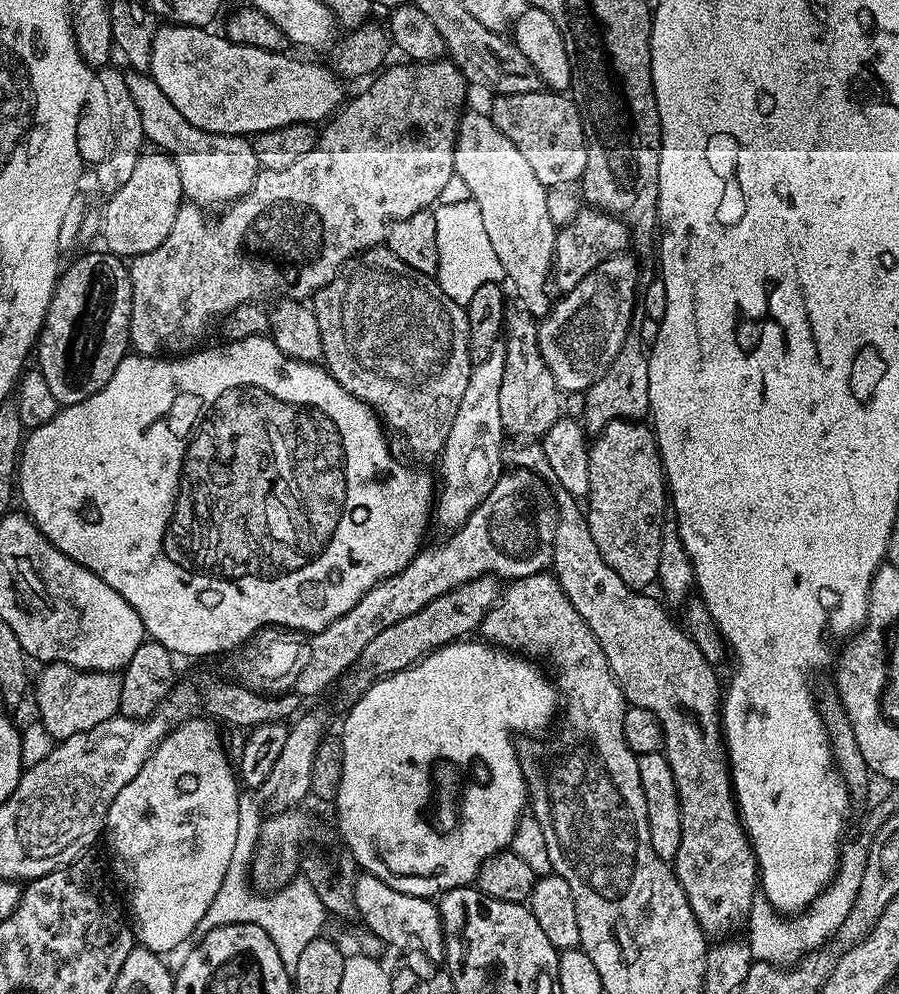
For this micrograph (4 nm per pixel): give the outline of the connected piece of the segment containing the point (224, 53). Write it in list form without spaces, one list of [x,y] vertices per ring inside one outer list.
[[[164,24],[157,27],[154,45],[151,46],[151,66],[148,74],[152,80],[158,83],[163,94],[169,98],[182,116],[186,118],[196,129],[202,129],[208,133],[230,134],[231,136],[255,136],[258,133],[269,132],[272,129],[278,129],[286,125],[294,124],[318,124],[329,119],[345,101],[344,88],[340,84],[341,79],[329,68],[329,70],[314,62],[304,62],[296,58],[288,57],[287,53],[278,53],[262,50],[260,47],[242,46],[240,43],[230,43],[228,38],[221,33],[214,34],[211,29],[188,27],[185,24]]]

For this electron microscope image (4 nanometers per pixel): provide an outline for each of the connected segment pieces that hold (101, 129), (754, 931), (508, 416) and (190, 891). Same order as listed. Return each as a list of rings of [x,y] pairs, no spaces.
[[[105,66],[95,73],[87,106],[78,122],[80,159],[85,165],[94,166],[96,182],[106,194],[117,192],[126,184],[145,143],[141,118],[126,86],[126,74],[112,67]]]
[[[763,898],[753,900],[752,912],[746,921],[746,929],[748,928],[746,940],[753,957],[756,960],[764,960],[767,964],[791,966],[809,953],[823,949],[835,937],[836,931],[844,921],[843,915],[840,914],[824,916],[824,903],[823,899],[816,900],[807,909],[806,914],[785,918],[777,914],[767,900]]]
[[[508,310],[504,313],[506,339],[503,345],[506,366],[502,370],[498,403],[502,409],[502,426],[505,433],[509,437],[525,436],[525,441],[536,442],[561,420],[562,393],[554,382],[554,374],[550,374],[550,366],[546,366],[540,353],[536,337],[537,321],[526,311],[515,311]]]
[[[193,718],[184,721],[183,724],[177,724],[164,737],[164,741],[150,754],[150,758],[146,758],[142,770],[138,770],[138,774],[134,774],[134,778],[130,782],[126,782],[126,786],[122,786],[118,798],[114,798],[114,802],[110,802],[110,810],[108,811],[106,840],[108,836],[108,848],[112,851],[112,868],[116,871],[121,886],[124,887],[125,897],[123,896],[123,899],[126,901],[126,908],[130,913],[130,923],[135,939],[143,947],[161,954],[169,954],[168,952],[174,951],[179,944],[187,945],[189,943],[192,932],[198,926],[203,914],[209,909],[210,902],[214,901],[214,896],[218,893],[223,878],[226,877],[230,858],[233,857],[234,842],[237,841],[238,800],[242,788],[238,783],[238,776],[233,765],[232,768],[228,765],[228,756],[224,753],[224,744],[220,741],[219,734],[216,733],[215,726],[217,727],[217,725],[211,719],[200,719]]]

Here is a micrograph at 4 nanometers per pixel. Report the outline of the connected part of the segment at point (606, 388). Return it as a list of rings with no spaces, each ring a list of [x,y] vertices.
[[[643,311],[633,312],[622,350],[618,352],[617,357],[607,367],[607,370],[603,372],[602,378],[598,382],[592,383],[583,393],[584,408],[580,420],[584,430],[589,435],[595,436],[612,420],[638,420],[647,415],[649,406],[648,348],[642,344],[642,339],[640,339],[640,325],[644,316]]]

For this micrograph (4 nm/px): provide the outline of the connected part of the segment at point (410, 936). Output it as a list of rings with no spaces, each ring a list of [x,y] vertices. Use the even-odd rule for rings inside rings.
[[[360,874],[354,882],[354,906],[356,916],[364,919],[363,927],[384,945],[415,950],[437,962],[444,960],[444,923],[440,920],[439,907],[429,897],[402,894],[402,890],[386,886],[382,878]]]

